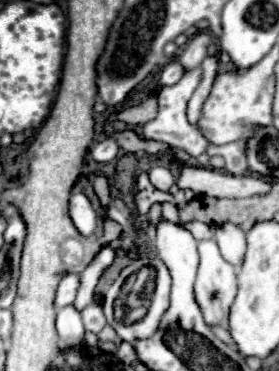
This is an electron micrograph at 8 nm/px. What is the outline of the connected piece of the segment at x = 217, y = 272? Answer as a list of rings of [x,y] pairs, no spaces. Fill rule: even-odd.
[[[202,240],[198,244],[198,252],[200,252],[200,266],[198,266],[198,274],[196,274],[196,282],[194,282],[194,298],[202,310],[204,322],[208,326],[222,326],[228,328],[228,314],[230,314],[230,306],[236,298],[238,292],[238,282],[236,282],[236,272],[234,266],[228,264],[220,250],[218,244],[214,240]]]

